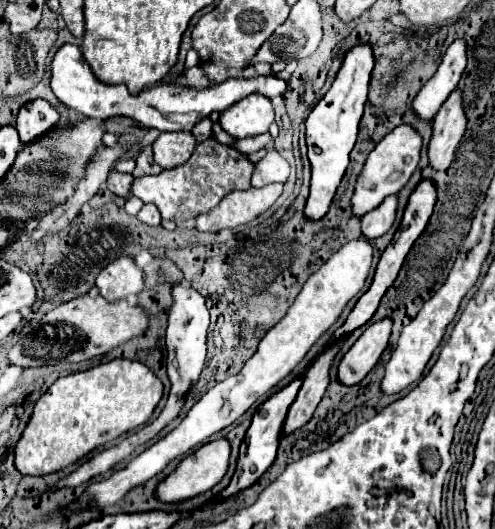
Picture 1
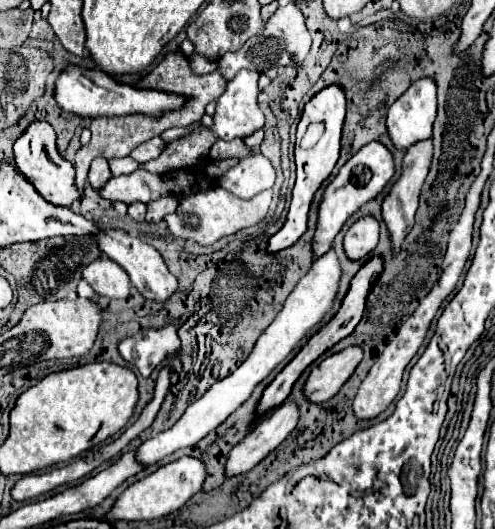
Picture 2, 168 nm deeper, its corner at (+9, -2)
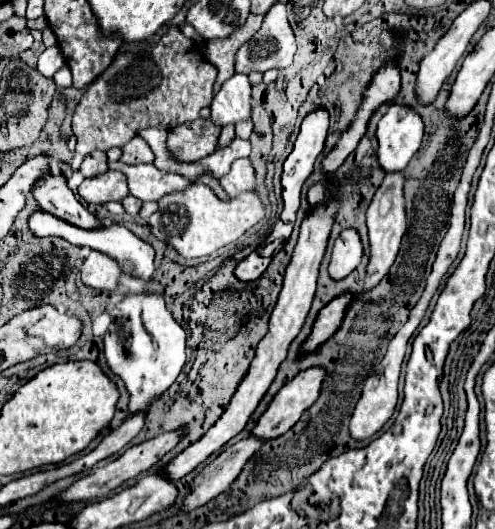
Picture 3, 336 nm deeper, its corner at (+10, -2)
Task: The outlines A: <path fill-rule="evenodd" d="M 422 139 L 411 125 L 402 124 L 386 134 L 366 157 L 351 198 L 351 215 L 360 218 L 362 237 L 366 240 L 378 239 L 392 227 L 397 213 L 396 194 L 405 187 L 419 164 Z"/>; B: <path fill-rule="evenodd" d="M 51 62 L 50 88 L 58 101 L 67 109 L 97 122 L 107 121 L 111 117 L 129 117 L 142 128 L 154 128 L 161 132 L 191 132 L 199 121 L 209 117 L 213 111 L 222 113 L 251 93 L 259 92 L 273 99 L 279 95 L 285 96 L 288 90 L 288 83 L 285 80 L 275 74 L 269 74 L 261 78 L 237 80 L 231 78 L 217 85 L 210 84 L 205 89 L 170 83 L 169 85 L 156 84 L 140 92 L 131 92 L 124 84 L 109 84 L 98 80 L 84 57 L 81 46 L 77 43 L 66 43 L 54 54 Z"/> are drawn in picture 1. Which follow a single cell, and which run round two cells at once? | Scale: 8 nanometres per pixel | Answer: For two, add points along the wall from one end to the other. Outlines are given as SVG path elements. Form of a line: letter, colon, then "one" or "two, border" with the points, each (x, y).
A: two, border (395, 194), (389, 195), (360, 218)
B: one

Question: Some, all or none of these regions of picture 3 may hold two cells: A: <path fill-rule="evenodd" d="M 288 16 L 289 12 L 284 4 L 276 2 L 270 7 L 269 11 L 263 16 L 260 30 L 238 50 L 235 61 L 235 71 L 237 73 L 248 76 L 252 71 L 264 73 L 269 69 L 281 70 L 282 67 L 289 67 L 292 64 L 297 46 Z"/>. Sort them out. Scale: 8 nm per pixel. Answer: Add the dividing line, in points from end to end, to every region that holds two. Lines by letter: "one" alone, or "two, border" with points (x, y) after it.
A: one

